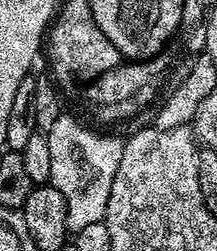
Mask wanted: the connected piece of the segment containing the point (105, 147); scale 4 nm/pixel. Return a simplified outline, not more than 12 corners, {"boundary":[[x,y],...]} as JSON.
{"boundary":[[61,113],[50,184],[75,232],[106,218],[123,141]]}

